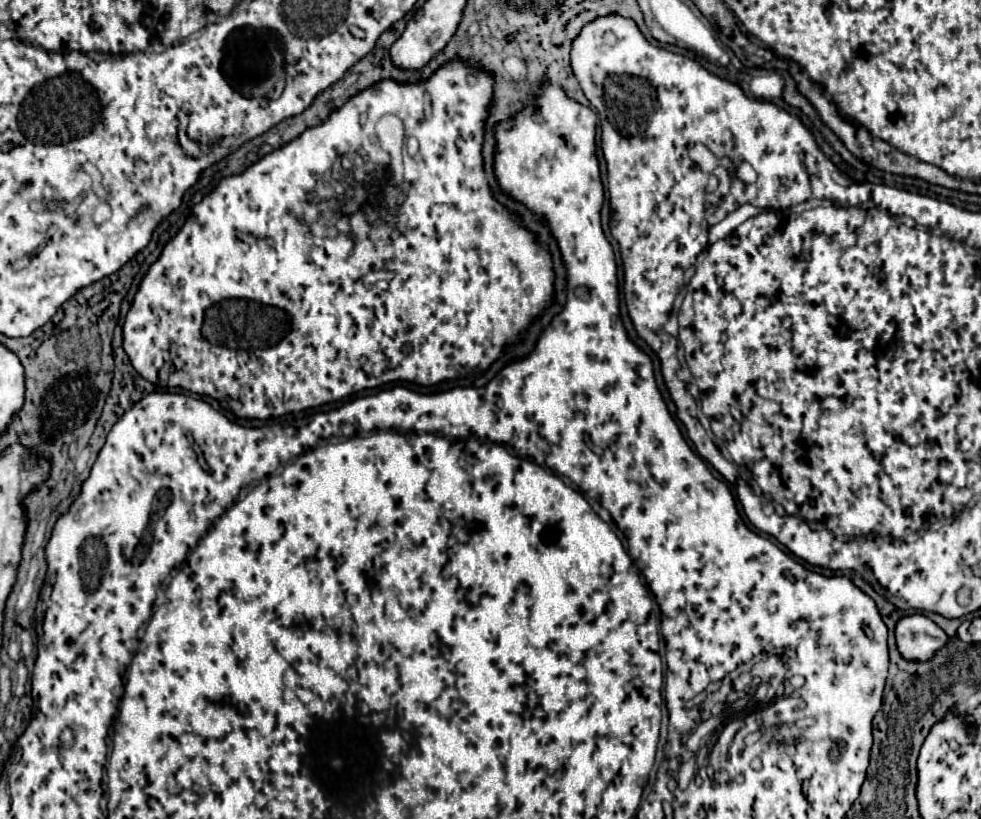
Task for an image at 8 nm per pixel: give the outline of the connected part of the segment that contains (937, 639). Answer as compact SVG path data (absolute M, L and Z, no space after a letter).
M924 614L900 618L894 634L902 658L916 662L926 662L928 658L932 658L932 654L936 654L936 650L940 650L948 642L944 630Z

